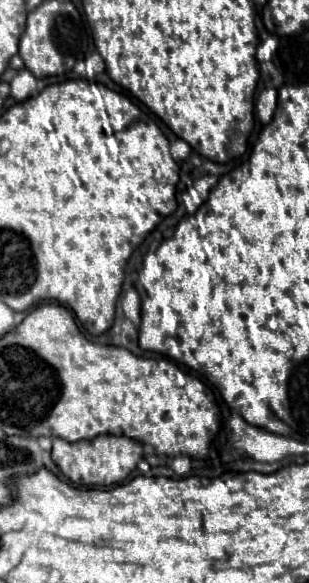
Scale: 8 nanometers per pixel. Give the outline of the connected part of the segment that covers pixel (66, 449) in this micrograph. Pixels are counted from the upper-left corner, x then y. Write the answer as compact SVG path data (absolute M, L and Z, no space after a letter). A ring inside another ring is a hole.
M97 436L93 440L79 440L79 442L67 442L63 438L53 438L53 462L59 466L59 470L77 486L113 486L125 480L139 464L143 456L143 446L131 438L125 436Z

